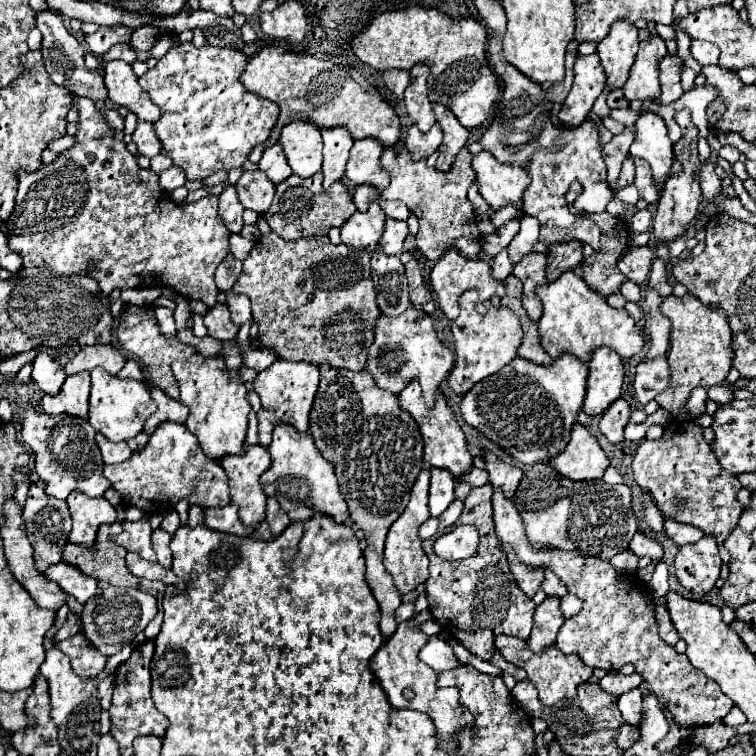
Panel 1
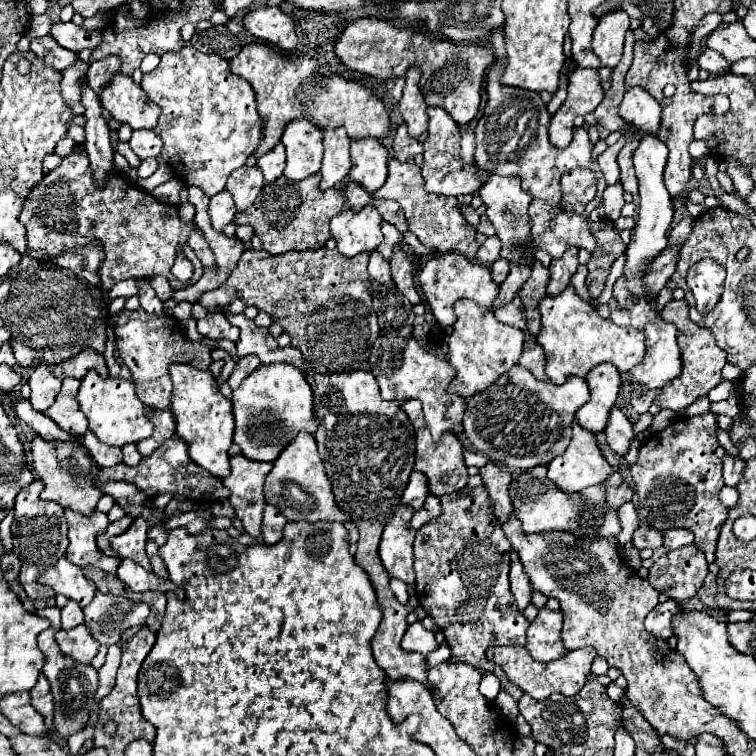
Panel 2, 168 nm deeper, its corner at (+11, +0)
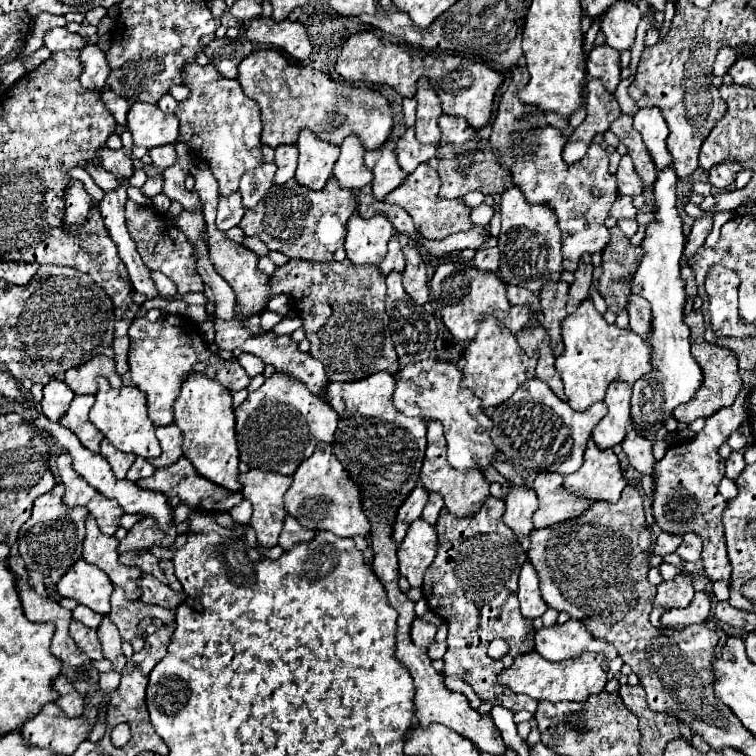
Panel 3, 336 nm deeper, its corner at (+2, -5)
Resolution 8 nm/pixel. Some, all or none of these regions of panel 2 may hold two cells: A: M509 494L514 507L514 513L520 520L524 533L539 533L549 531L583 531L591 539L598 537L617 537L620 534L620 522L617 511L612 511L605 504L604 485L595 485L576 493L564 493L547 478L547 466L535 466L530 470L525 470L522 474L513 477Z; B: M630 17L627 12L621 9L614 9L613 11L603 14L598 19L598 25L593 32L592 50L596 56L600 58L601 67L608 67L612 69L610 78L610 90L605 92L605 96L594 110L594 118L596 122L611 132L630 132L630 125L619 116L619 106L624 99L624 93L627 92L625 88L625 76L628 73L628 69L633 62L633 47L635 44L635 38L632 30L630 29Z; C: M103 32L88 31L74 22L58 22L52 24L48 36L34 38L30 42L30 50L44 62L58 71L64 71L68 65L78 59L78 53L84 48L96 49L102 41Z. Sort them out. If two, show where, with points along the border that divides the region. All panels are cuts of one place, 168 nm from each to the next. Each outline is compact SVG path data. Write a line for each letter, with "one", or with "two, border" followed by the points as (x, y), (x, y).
A: one
B: two, border (629, 30), (624, 37), (622, 55), (619, 61), (611, 68)
C: two, border (48, 35), (62, 47), (73, 51), (77, 55)

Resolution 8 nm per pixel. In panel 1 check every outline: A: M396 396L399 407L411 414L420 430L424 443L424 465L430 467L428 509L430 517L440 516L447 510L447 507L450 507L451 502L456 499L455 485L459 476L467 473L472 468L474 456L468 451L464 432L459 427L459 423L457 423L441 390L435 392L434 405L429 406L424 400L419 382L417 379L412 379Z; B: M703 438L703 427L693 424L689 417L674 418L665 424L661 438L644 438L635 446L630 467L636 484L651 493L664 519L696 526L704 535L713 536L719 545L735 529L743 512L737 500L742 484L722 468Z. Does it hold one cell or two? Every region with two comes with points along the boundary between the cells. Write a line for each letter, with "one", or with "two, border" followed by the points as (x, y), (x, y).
A: two, border (430, 467), (442, 467), (457, 479)
B: one

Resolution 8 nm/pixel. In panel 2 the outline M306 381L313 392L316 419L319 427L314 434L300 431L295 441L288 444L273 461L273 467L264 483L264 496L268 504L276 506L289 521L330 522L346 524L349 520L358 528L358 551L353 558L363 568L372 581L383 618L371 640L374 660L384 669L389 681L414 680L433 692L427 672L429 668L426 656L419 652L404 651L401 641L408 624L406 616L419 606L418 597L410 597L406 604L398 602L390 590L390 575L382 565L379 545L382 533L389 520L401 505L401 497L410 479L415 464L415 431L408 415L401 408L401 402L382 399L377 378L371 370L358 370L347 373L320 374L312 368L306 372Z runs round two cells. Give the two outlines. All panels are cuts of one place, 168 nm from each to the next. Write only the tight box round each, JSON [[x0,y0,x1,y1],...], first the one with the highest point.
[[305,368,433,693],[264,431,349,524]]

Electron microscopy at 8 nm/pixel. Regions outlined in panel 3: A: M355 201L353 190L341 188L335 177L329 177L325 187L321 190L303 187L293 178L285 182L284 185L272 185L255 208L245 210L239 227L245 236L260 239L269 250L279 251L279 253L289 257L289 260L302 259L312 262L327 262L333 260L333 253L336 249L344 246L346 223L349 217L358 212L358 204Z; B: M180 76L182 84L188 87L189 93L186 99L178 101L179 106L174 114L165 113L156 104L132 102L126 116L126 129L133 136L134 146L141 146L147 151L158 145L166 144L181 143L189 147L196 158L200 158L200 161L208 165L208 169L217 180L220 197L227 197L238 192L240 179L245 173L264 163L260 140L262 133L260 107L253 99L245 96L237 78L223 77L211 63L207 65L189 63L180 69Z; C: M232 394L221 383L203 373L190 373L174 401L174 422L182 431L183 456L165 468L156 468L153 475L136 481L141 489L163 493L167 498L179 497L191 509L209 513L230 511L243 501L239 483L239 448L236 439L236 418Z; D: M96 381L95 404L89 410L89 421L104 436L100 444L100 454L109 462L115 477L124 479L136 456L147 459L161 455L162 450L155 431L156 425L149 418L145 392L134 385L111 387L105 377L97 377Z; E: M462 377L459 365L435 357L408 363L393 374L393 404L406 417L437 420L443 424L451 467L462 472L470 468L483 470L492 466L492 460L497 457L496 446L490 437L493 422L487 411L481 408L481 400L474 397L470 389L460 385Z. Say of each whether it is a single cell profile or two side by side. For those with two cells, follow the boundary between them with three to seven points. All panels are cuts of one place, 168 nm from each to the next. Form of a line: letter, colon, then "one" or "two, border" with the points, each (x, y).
A: one
B: two, border (174, 114), (178, 121), (178, 133), (173, 141), (174, 143)
C: two, border (183, 456), (190, 462), (197, 473), (222, 487), (240, 492)
D: two, border (104, 438), (121, 451), (131, 452), (135, 456)
E: one

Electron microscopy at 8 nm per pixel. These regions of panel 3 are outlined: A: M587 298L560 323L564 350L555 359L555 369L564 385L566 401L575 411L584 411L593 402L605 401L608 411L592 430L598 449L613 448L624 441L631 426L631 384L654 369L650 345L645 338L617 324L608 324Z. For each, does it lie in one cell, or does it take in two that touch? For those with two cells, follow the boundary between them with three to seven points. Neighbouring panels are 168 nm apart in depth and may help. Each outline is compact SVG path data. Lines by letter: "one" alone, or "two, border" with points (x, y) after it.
A: two, border (630, 384), (625, 380), (613, 380), (605, 389), (604, 399)

